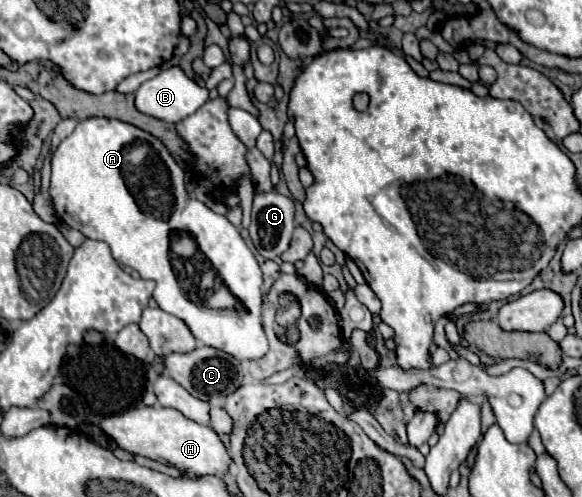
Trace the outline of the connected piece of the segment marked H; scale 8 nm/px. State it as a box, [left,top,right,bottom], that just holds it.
[99,404,229,476]

